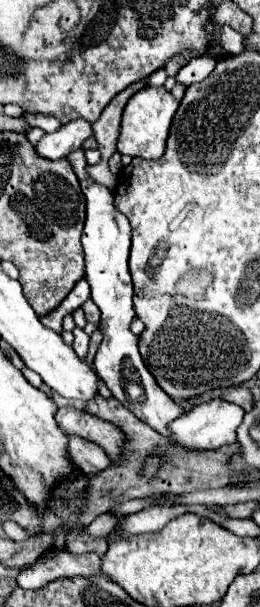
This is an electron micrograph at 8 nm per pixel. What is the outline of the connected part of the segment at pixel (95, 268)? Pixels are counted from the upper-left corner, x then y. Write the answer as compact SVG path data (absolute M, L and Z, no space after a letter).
M83 148L71 152L69 162L75 168L75 174L81 182L81 190L87 198L87 220L83 228L83 250L85 250L85 266L87 266L87 282L91 286L91 298L101 310L101 322L99 330L103 334L103 342L95 354L93 368L95 372L103 378L107 388L111 390L113 398L117 398L127 410L131 410L139 420L149 424L155 432L163 434L169 432L167 426L173 422L177 416L181 416L185 410L177 406L155 382L151 372L147 370L141 354L139 354L139 344L137 336L131 332L131 322L135 318L133 310L133 284L131 284L131 274L129 274L129 246L131 246L131 226L129 220L117 212L113 206L113 194L87 178L85 172L85 154Z

